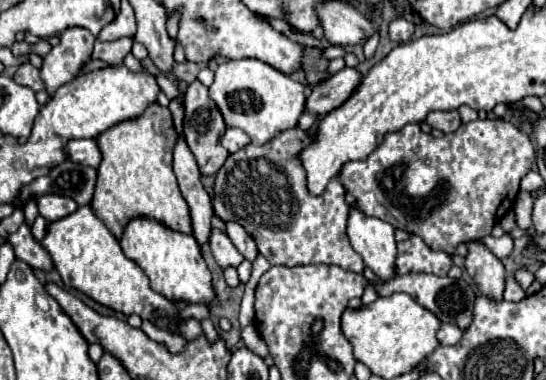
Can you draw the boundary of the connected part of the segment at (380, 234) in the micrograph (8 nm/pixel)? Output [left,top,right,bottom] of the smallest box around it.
[346,203,396,279]

